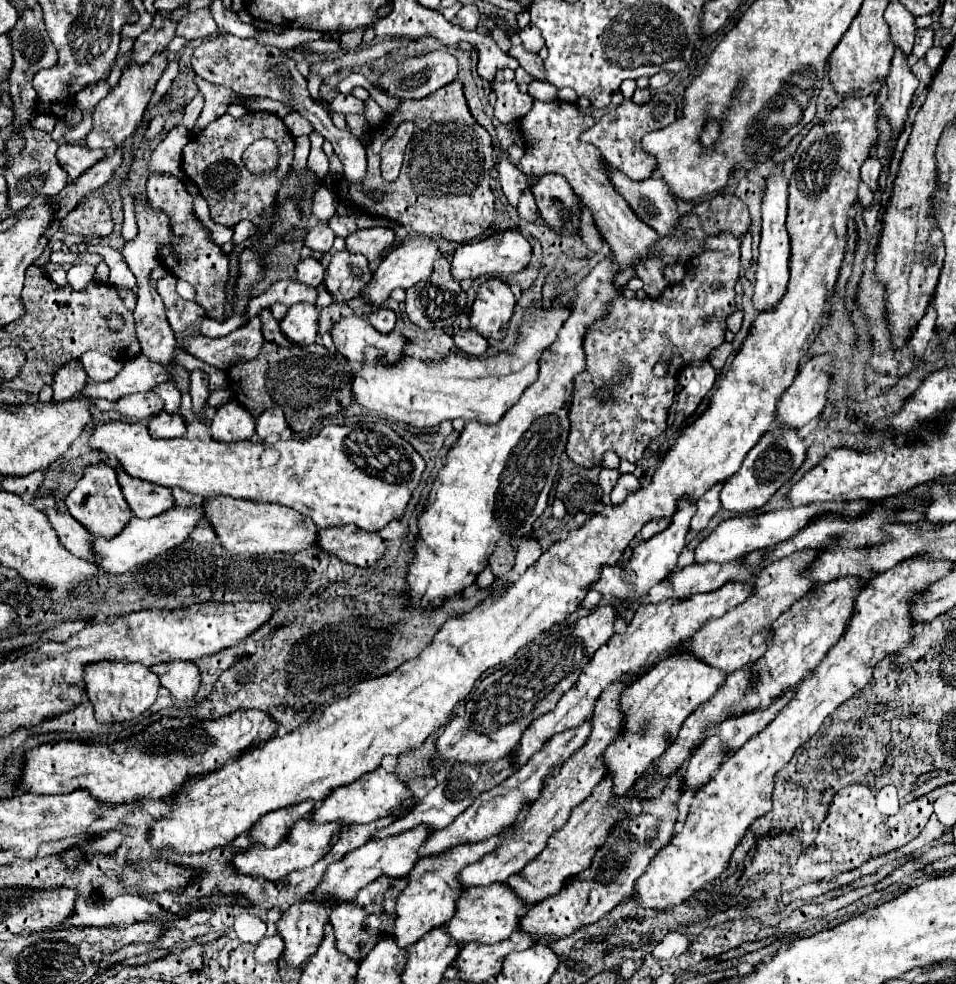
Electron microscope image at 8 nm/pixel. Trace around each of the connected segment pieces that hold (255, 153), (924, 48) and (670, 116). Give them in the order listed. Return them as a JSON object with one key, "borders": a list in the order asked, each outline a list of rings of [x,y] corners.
{"borders":[[[[258,140],[246,148],[242,160],[246,160],[246,168],[250,168],[250,172],[266,172],[278,164],[278,150],[272,140]]],[[[932,28],[918,30],[918,32],[916,32],[916,44],[914,44],[912,56],[914,56],[914,58],[924,58],[926,52],[928,52],[932,46],[934,46],[934,32],[932,32]]],[[[656,92],[656,94],[652,94],[650,102],[642,104],[642,106],[630,104],[630,100],[624,100],[618,108],[610,110],[592,128],[588,128],[582,134],[582,140],[590,142],[590,144],[596,144],[598,150],[602,152],[602,156],[608,160],[608,164],[622,170],[632,180],[646,180],[654,172],[656,158],[642,148],[642,136],[646,136],[652,130],[664,128],[664,126],[668,126],[676,120],[678,118],[676,118],[674,96],[670,96],[668,92]]]]}

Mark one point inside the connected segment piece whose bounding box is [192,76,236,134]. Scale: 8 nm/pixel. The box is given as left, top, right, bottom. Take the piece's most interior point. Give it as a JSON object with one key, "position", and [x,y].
{"position":[217,98]}

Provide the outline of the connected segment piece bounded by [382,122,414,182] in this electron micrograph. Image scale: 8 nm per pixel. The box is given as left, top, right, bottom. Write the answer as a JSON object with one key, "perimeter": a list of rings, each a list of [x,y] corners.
{"perimeter":[[[404,122],[398,126],[396,134],[384,144],[384,148],[382,148],[382,178],[386,182],[394,182],[398,178],[404,150],[406,150],[406,144],[410,142],[412,132],[414,132],[414,124]]]}

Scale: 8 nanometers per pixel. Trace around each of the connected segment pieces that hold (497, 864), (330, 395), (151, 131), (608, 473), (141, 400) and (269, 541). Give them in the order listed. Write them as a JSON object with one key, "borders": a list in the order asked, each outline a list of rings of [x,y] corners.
{"borders":[[[[614,684],[614,688],[606,688],[606,692],[596,700],[594,716],[592,716],[592,732],[586,744],[574,756],[570,756],[566,764],[562,766],[562,770],[546,784],[540,798],[532,804],[530,814],[522,822],[522,828],[514,836],[510,836],[510,840],[506,840],[506,844],[498,848],[498,852],[484,856],[480,862],[474,862],[460,872],[460,882],[464,884],[462,888],[506,882],[512,874],[518,874],[526,864],[530,864],[546,848],[548,838],[566,824],[572,808],[582,804],[592,794],[596,784],[606,776],[606,766],[600,760],[602,752],[606,744],[610,744],[610,740],[618,736],[618,724],[622,724],[622,718],[618,716],[618,696],[622,690],[624,690],[624,684]]],[[[262,310],[258,316],[262,320],[266,340],[260,356],[250,362],[238,362],[228,370],[230,388],[236,400],[254,418],[258,418],[266,408],[280,408],[286,414],[288,422],[294,424],[294,428],[302,424],[312,426],[316,420],[334,416],[352,404],[354,370],[342,354],[336,356],[320,344],[310,344],[308,350],[304,346],[292,344],[282,334],[282,330],[278,330],[280,324],[272,318],[270,310]]],[[[156,116],[156,118],[152,118],[152,122],[150,122],[150,126],[148,126],[148,130],[146,130],[146,136],[144,136],[144,140],[146,142],[152,142],[160,132],[162,132],[162,128],[164,128],[164,118],[162,116]]],[[[602,468],[602,472],[600,472],[600,486],[604,488],[604,492],[606,494],[610,494],[612,492],[612,488],[614,488],[614,484],[616,484],[616,480],[618,480],[618,476],[620,476],[620,472],[618,470],[610,470],[610,468]]],[[[138,392],[132,396],[122,396],[116,402],[98,400],[98,410],[114,410],[134,422],[148,420],[150,416],[162,412],[162,408],[164,408],[164,404],[162,404],[160,396],[154,392]]],[[[210,498],[204,500],[206,504],[206,516],[214,530],[218,532],[220,544],[230,550],[232,554],[248,552],[248,554],[296,554],[308,548],[318,546],[318,528],[308,518],[292,508],[282,506],[258,506],[250,504],[246,500],[234,500],[234,498]]]]}

